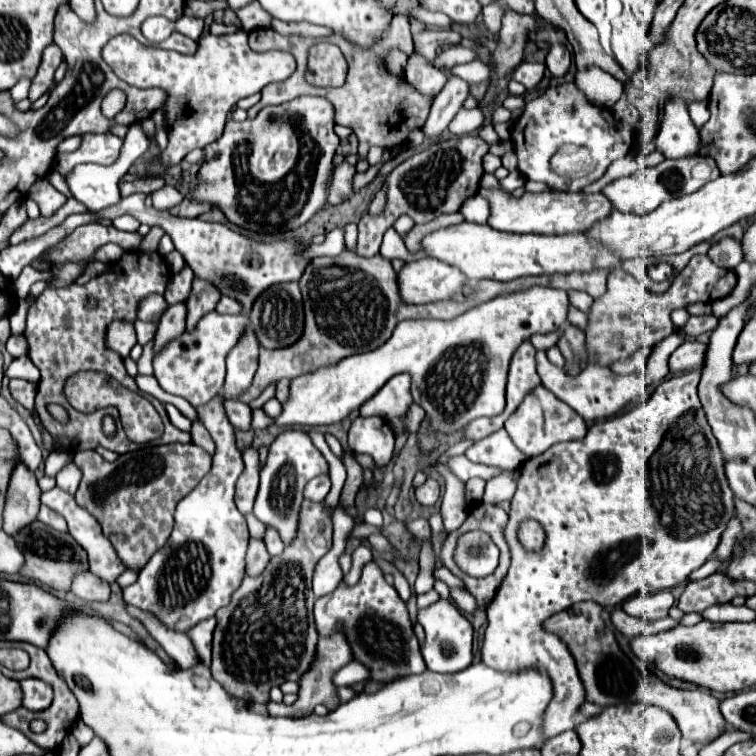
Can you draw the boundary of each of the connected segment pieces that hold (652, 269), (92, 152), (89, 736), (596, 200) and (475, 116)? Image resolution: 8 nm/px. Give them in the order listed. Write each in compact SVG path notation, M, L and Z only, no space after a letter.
M658 263L658 265L650 265L648 267L648 275L652 277L652 281L666 281L672 277L672 267L666 263Z
M112 133L82 135L80 147L72 153L58 155L56 161L54 161L54 169L62 175L62 173L68 173L68 169L74 169L80 163L112 165L112 161L116 161L116 157L120 155L120 145L122 145L122 139L112 135Z
M80 717L76 720L76 725L72 727L71 733L77 739L81 747L86 746L94 737L93 730L80 721Z
M480 187L478 193L490 203L488 225L508 233L536 233L536 235L564 235L564 233L578 233L578 231L582 233L612 211L610 201L602 193L584 195L584 193L570 193L570 191L544 191L544 193L524 193L522 197L514 197L504 189L484 189L484 187Z
M460 109L460 113L456 113L456 117L452 119L452 123L448 125L448 131L452 135L468 135L472 131L478 131L484 123L484 115L482 111L476 109Z

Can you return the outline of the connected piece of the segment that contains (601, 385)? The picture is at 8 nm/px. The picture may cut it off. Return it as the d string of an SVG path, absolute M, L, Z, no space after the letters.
M544 351L536 353L536 363L538 363L538 375L542 379L542 385L546 389L550 389L558 399L568 403L588 423L594 423L598 419L606 419L606 417L618 413L628 401L632 401L636 395L642 393L644 379L646 379L644 369L640 373L632 373L632 375L616 375L608 367L600 367L600 365L588 365L580 375L568 377L564 373L564 369L552 365L546 359Z

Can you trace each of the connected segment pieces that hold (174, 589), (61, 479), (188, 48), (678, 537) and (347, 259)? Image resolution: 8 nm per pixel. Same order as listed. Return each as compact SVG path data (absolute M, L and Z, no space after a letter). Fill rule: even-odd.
M216 395L206 405L196 407L198 419L210 431L216 453L210 473L188 493L176 507L174 531L158 553L138 573L138 581L124 587L124 601L154 613L170 629L184 633L202 619L214 617L216 611L228 605L232 593L240 587L246 567L248 527L242 513L236 509L235 485L240 477L242 453L236 447L234 427L224 411L224 395Z
M70 461L68 465L64 465L64 469L56 475L58 487L64 489L64 491L68 491L68 493L72 493L72 495L76 493L78 485L80 485L80 479L82 479L82 473L80 473L80 469L76 467L74 461Z
M172 33L172 37L168 39L168 49L192 55L192 53L196 53L196 49L198 49L198 43L196 43L196 41L192 41L192 39L190 39L190 37L186 37L186 35Z
M698 369L674 375L662 381L652 397L632 411L592 425L580 441L552 445L542 455L524 461L512 473L516 493L506 527L512 565L488 609L488 627L480 653L484 665L502 673L540 669L550 677L554 697L542 715L544 737L574 729L576 721L572 715L586 697L572 655L560 637L544 633L542 621L578 601L596 601L604 607L618 605L634 593L654 593L684 583L692 571L700 569L712 557L726 523L734 515L734 495L724 475L724 457L700 405L698 383ZM526 519L538 521L544 529L546 539L538 551L528 551L518 541L518 527Z
M344 249L336 257L316 257L306 265L300 277L300 289L304 297L304 331L296 345L288 345L284 349L264 349L260 347L260 367L254 375L252 385L240 395L240 401L250 403L256 399L272 381L280 381L284 377L292 379L302 373L312 373L318 367L332 365L348 355L362 353L384 345L398 321L402 319L454 319L466 309L494 299L498 295L518 293L522 289L530 289L534 285L554 287L554 289L570 289L570 281L580 291L590 293L594 299L606 291L606 269L592 269L586 273L556 273L556 275L538 275L538 277L518 277L514 281L490 281L484 279L476 285L474 297L466 297L464 301L436 301L428 305L404 305L398 297L396 289L396 273L390 267L390 261L380 253L366 259L356 255L350 249Z

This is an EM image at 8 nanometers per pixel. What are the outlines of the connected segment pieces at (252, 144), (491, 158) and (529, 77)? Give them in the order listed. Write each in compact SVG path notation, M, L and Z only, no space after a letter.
M304 95L282 105L264 107L252 121L236 123L228 119L222 137L204 147L204 161L196 175L198 185L192 189L192 199L216 205L232 225L260 235L282 235L298 229L326 205L332 157L338 143L340 139L334 133L334 105L324 97Z
M487 153L483 157L482 166L484 172L493 174L499 167L502 166L501 158L491 153Z
M524 61L524 63L514 71L514 79L520 81L520 83L530 91L530 89L534 89L534 87L542 81L544 69L546 69L546 67L544 67L542 63L528 63L528 61Z

